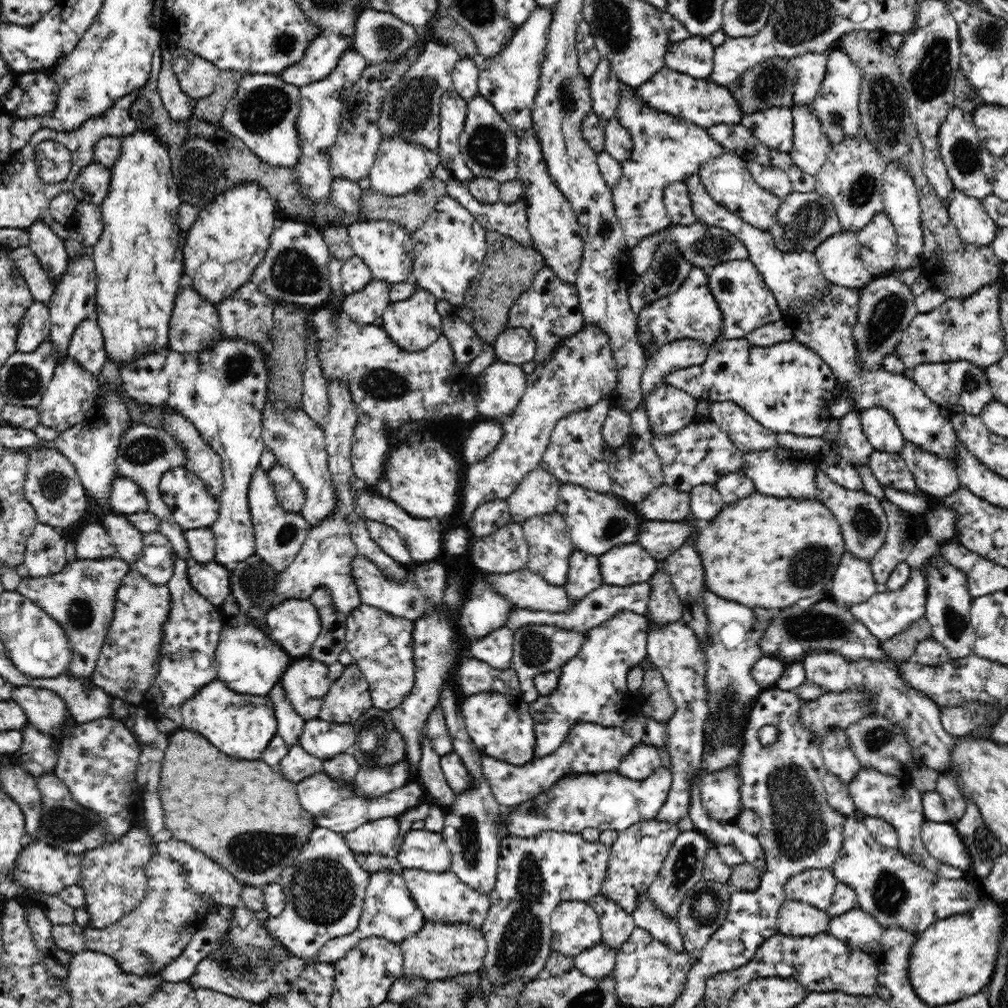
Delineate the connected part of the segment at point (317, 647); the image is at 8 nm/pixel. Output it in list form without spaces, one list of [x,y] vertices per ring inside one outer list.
[[[322,586],[310,594],[321,618],[321,633],[314,641],[308,658],[326,665],[338,662],[339,654],[346,649],[346,615],[342,614],[333,601],[332,592]]]

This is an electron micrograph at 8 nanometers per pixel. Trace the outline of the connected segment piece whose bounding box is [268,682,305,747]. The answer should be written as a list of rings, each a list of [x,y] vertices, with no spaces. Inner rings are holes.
[[[279,682],[270,690],[268,697],[274,701],[275,705],[277,734],[288,747],[299,745],[305,721],[298,715],[298,712],[294,711]]]

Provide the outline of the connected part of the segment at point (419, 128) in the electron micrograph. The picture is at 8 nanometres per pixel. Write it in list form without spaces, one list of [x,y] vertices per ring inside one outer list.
[[[428,40],[424,44],[416,62],[410,65],[406,74],[401,78],[401,82],[394,85],[384,98],[384,104],[377,120],[383,138],[401,138],[406,142],[421,144],[428,150],[438,150],[438,144],[440,144],[440,100],[446,91],[452,90],[453,72],[460,59],[459,53],[454,50],[453,46],[434,40]]]

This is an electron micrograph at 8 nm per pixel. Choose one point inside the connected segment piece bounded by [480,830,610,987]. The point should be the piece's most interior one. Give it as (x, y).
(535, 874)

